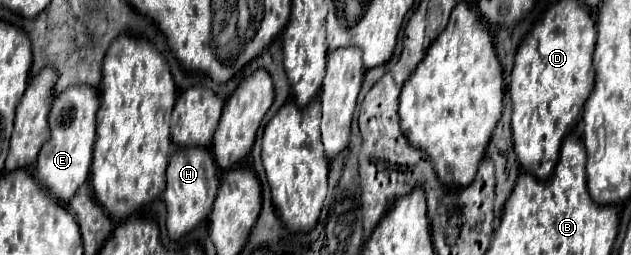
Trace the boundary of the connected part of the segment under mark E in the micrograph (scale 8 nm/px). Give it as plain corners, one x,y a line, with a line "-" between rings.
88,85
68,87
58,93
50,111
50,139
42,145
36,161
38,183
56,195
60,201
68,201
80,185
88,181
92,165
92,147
96,141
96,111
98,111
98,91

